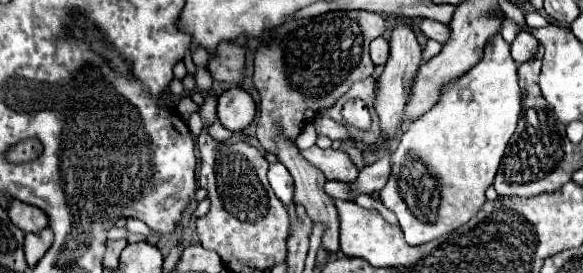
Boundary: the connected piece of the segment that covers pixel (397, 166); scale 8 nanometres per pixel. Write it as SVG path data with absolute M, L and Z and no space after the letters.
M495 35L487 43L483 59L473 69L469 69L469 73L465 73L457 85L449 85L433 109L407 127L393 151L393 177L389 177L387 185L381 189L381 201L397 215L409 245L429 243L431 239L447 235L475 217L475 213L485 203L487 187L493 185L493 177L505 155L507 143L515 133L519 113L521 91L517 85L517 65L509 53L509 43L501 35Z

